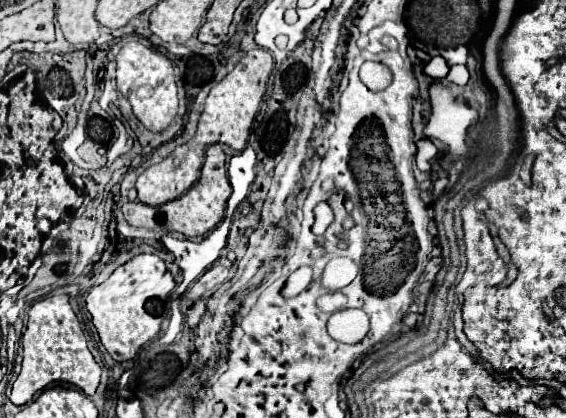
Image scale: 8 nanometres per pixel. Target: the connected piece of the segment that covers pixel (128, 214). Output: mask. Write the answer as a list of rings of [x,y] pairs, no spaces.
[[[211,144],[205,150],[205,164],[201,168],[201,176],[189,192],[185,192],[183,196],[179,196],[167,204],[155,206],[155,208],[149,204],[143,204],[143,202],[125,202],[125,204],[121,204],[121,212],[131,226],[141,226],[141,228],[149,228],[149,230],[151,228],[175,230],[175,232],[185,234],[187,238],[203,236],[205,232],[213,230],[213,226],[217,226],[217,222],[221,222],[229,196],[231,196],[231,184],[227,178],[227,156],[225,156],[221,144]]]

